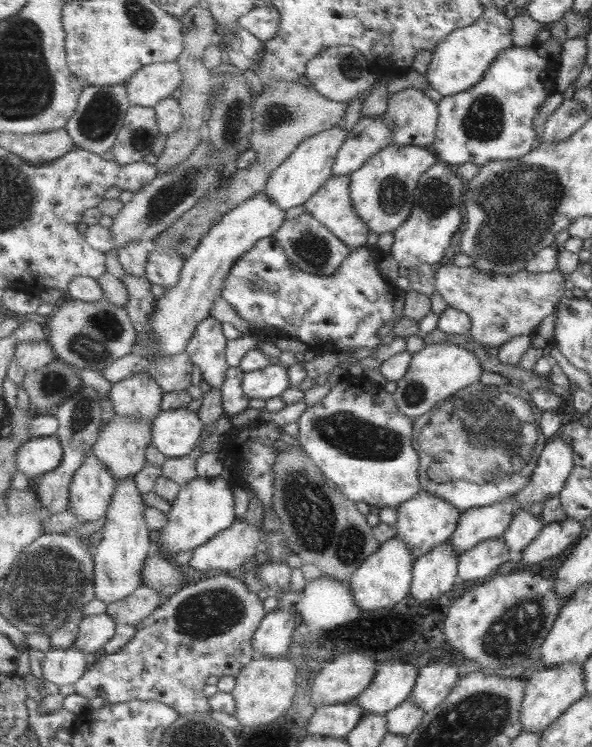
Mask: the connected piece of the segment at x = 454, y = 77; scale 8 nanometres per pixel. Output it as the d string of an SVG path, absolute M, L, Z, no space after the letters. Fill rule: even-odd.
M494 2L485 5L485 13L478 23L459 28L453 32L434 53L429 73L426 78L432 87L444 97L458 95L475 87L504 51L514 49L514 21Z

